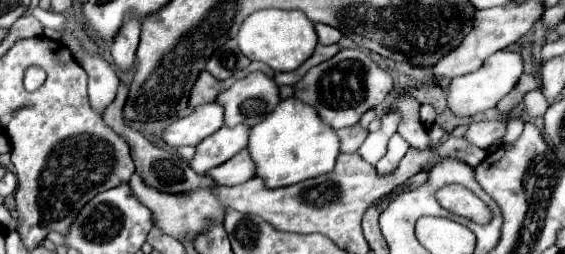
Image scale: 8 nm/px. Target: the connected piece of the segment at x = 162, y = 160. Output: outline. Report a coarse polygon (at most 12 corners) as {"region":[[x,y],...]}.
{"region":[[121,82],[103,120],[129,144],[147,186],[185,192],[215,186],[173,148],[155,146],[125,126]]}

